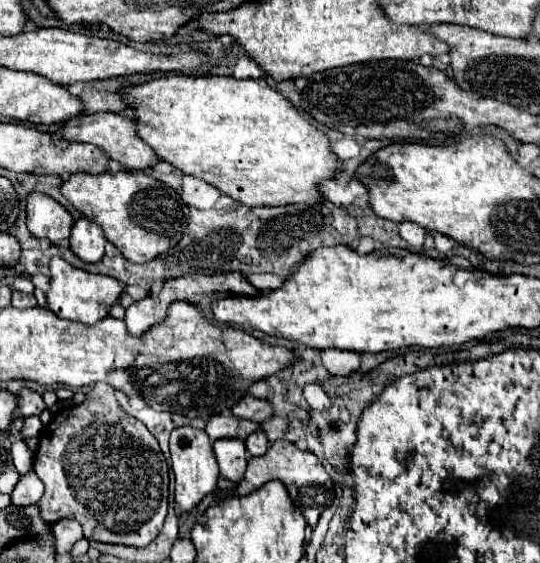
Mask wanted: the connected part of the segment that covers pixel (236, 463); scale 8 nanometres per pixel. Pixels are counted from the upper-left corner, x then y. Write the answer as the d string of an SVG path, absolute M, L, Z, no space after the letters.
M219 440L213 444L213 450L215 450L221 476L237 484L243 478L247 466L245 444L239 440Z

